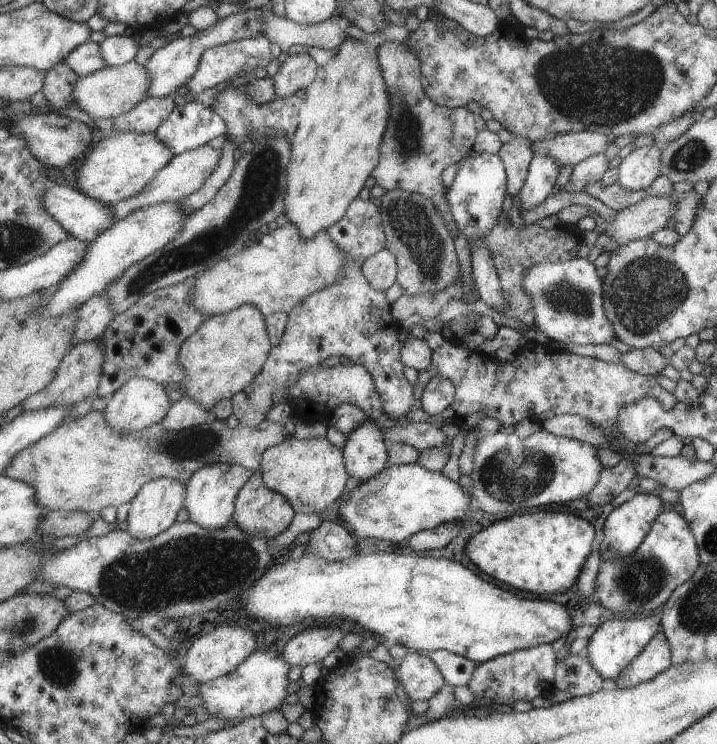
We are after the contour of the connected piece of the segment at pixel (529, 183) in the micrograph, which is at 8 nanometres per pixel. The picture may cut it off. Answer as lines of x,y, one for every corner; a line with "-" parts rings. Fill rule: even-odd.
533,155
524,186
520,188
518,210
529,210
549,196
561,166
551,156

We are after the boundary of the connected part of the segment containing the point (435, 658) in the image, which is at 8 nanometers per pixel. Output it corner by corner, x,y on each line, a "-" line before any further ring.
407,649
407,653
410,652
427,656
429,660
432,660
437,665
437,668
440,669
440,673
444,676
444,682
450,684
452,687
465,686
467,680
471,678
471,672
473,672
475,666
477,666
476,662
443,649
427,652

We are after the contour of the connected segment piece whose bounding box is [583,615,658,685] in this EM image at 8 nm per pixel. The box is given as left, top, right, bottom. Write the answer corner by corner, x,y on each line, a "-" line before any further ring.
650,615
635,618
635,620
633,618
631,620
606,620
595,628
583,652
585,652
585,658
589,660
589,666
593,666
593,670
609,685
625,666
628,666
629,662
644,650
645,644
648,644
657,632
657,624
652,621

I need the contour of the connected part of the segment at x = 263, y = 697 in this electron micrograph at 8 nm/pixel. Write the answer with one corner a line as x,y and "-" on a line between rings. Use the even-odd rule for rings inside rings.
252,652
236,670
216,679
200,683
197,696
201,696
201,706
209,714
209,717
227,719
229,721
242,721
248,717
260,717
261,715
279,710
283,698
285,698
285,686
287,686
287,674
289,664
283,660
277,652

